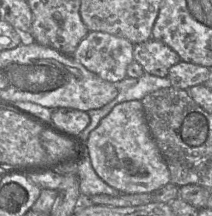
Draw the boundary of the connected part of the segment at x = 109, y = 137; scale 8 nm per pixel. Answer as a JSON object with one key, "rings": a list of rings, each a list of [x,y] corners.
{"rings":[[[139,100],[115,105],[90,132],[85,146],[97,175],[122,194],[153,193],[170,182],[168,167],[149,131]]]}

